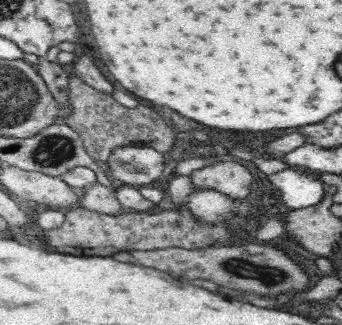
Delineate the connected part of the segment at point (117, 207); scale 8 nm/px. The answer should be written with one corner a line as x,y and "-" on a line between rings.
100,183
88,187
88,191
84,193
84,209
106,217
118,217
118,219
124,215
130,215
130,211
124,209
122,203
118,201
116,189
106,189

